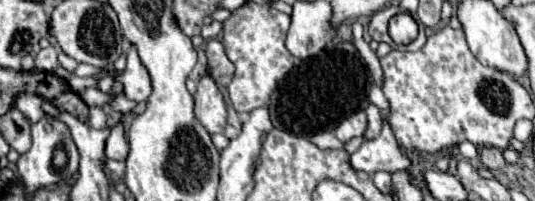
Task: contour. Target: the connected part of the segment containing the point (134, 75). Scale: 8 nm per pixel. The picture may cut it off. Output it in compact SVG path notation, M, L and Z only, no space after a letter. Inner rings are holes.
M130 48L128 52L128 64L122 76L118 76L116 80L120 80L124 84L124 94L126 98L134 100L134 102L142 102L150 96L150 74L148 70L142 66L138 54L134 48Z

